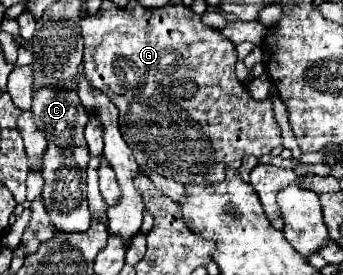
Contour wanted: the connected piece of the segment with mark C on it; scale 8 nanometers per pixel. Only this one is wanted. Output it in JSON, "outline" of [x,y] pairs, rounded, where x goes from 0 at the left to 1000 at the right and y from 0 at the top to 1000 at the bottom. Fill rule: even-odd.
{"outline":[[[117,316],[99,324],[93,353],[93,418],[111,469],[128,484],[140,513],[140,549],[122,607],[128,644],[128,738],[146,767],[146,796],[157,825],[175,840],[251,840],[262,825],[268,789],[257,767],[251,724],[251,607],[262,585],[257,535],[245,513],[245,462],[257,447],[251,404],[239,404],[239,375],[216,324],[163,324],[163,316]]]}

